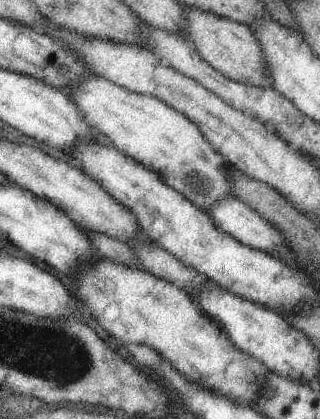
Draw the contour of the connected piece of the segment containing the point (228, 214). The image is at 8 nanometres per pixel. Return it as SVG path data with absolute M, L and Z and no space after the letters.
M229 196L203 210L217 228L249 248L273 254L275 248L285 244L281 232L239 198Z

